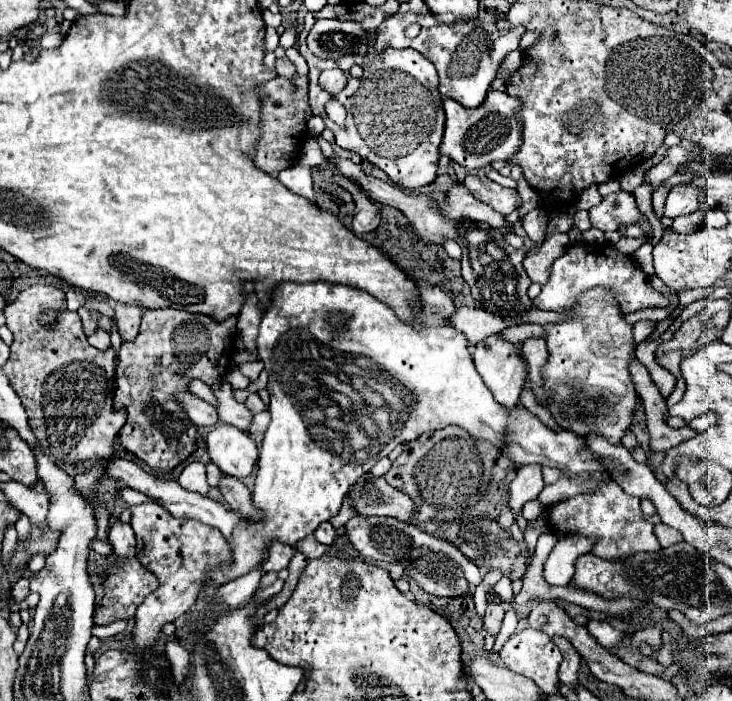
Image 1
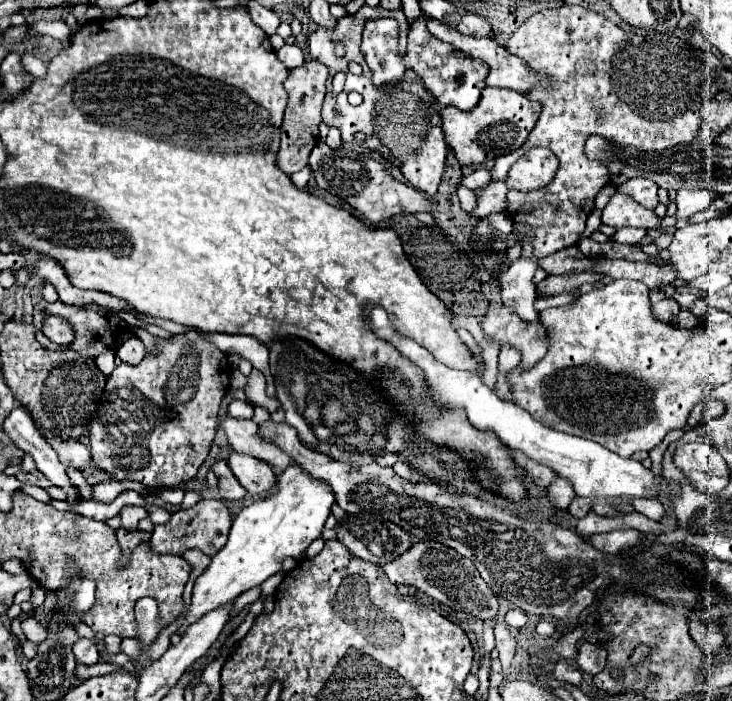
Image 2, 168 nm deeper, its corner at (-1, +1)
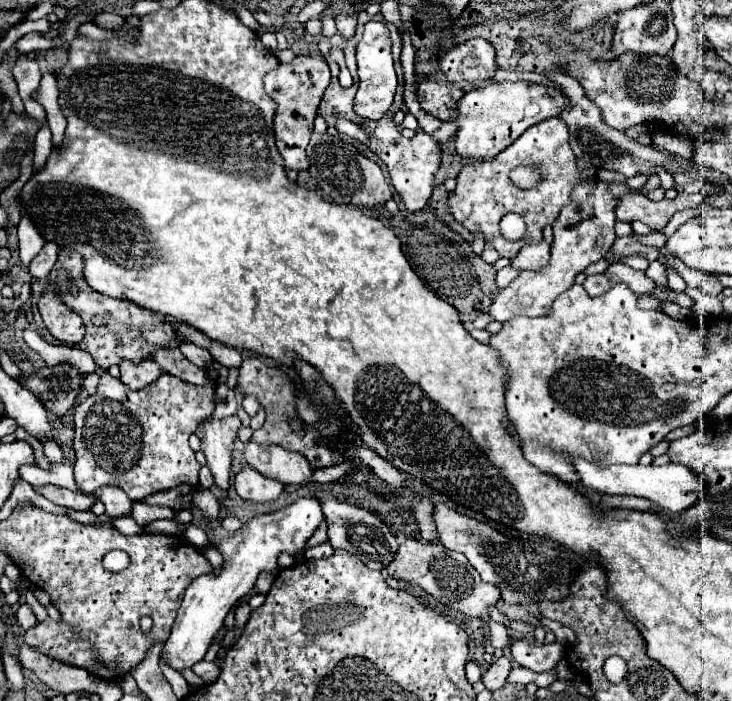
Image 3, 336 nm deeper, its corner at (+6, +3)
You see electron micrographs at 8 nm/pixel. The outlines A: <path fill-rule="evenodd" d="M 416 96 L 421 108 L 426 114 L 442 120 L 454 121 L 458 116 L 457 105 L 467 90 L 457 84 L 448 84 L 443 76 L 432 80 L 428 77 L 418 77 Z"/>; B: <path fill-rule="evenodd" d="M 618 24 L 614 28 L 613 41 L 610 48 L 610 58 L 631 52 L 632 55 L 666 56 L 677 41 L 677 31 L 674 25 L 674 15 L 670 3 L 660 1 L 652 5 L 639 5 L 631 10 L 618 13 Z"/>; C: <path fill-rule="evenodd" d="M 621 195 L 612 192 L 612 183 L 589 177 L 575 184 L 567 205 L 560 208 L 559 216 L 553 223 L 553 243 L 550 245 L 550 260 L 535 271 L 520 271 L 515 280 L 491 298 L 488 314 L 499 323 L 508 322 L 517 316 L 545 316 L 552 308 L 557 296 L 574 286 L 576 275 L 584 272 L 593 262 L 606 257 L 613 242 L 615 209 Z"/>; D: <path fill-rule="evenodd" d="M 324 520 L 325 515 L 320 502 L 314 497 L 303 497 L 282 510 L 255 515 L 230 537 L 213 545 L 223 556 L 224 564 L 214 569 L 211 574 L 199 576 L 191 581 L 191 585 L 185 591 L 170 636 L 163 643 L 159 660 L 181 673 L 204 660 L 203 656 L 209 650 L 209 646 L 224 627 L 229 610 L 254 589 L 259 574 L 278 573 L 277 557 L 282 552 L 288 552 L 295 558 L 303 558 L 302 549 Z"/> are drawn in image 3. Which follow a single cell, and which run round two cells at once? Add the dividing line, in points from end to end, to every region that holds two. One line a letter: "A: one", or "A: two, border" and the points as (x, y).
A: one
B: one
C: one
D: one

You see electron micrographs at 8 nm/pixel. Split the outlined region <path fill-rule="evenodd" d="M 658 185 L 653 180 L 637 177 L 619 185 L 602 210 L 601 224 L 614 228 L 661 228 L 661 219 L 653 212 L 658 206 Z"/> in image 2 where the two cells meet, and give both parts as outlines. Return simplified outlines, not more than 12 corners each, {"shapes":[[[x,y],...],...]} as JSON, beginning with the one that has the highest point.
{"shapes":[[[637,177],[618,190],[632,196],[644,208],[658,206],[659,187],[653,180]],[[617,190],[602,210],[614,228],[661,228],[661,219]]]}

